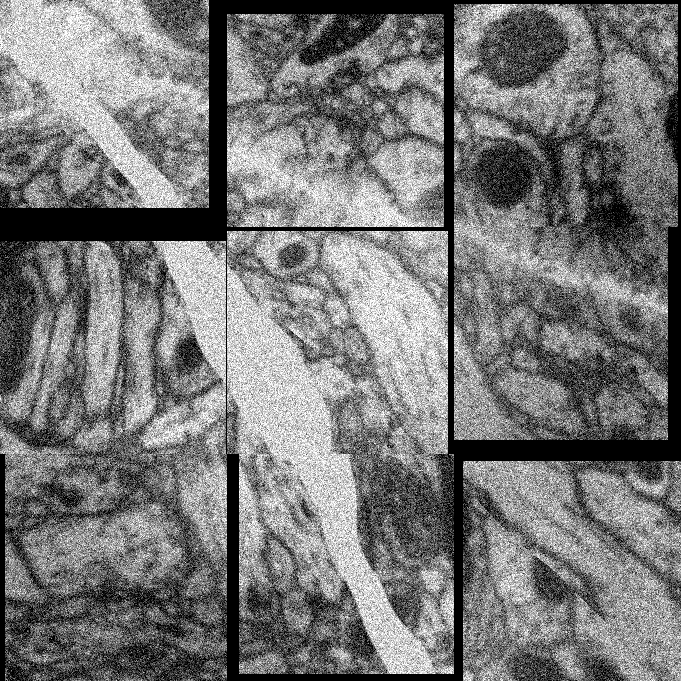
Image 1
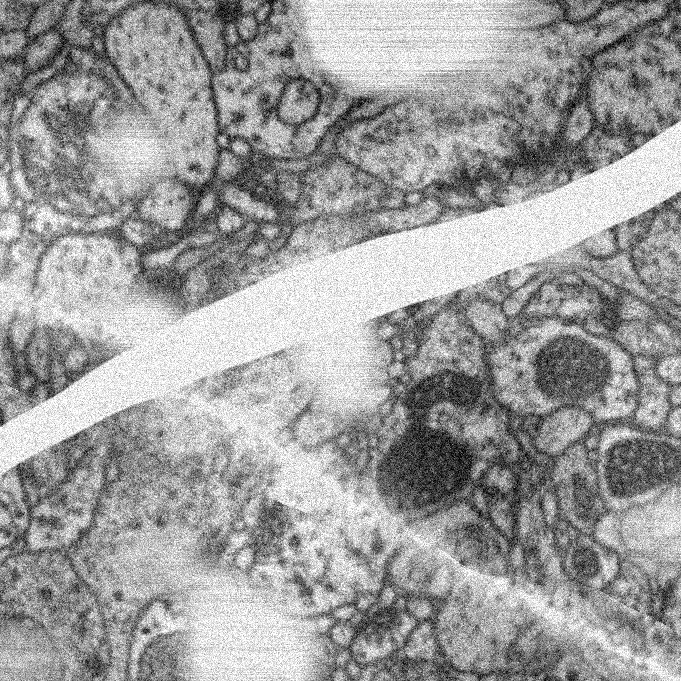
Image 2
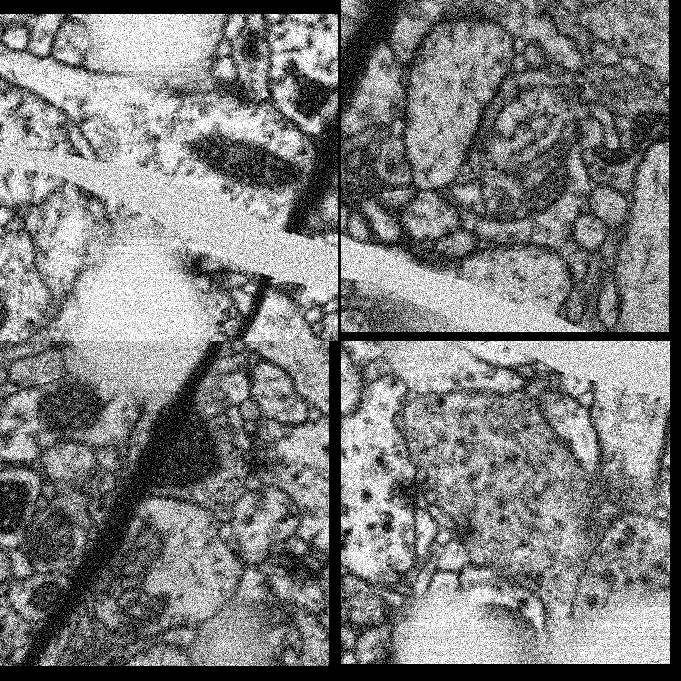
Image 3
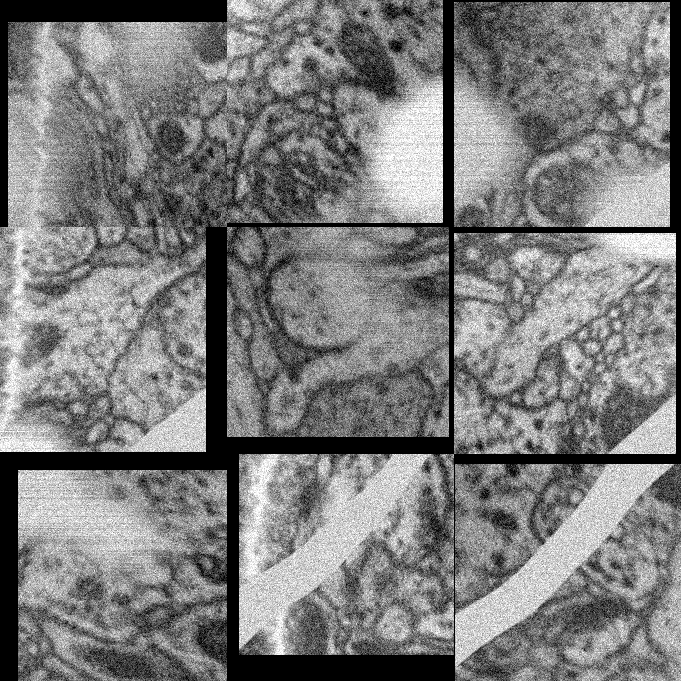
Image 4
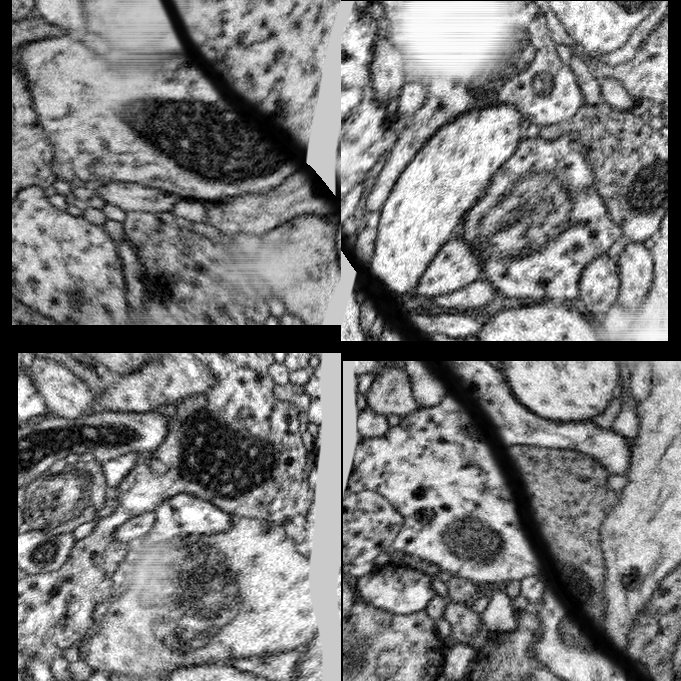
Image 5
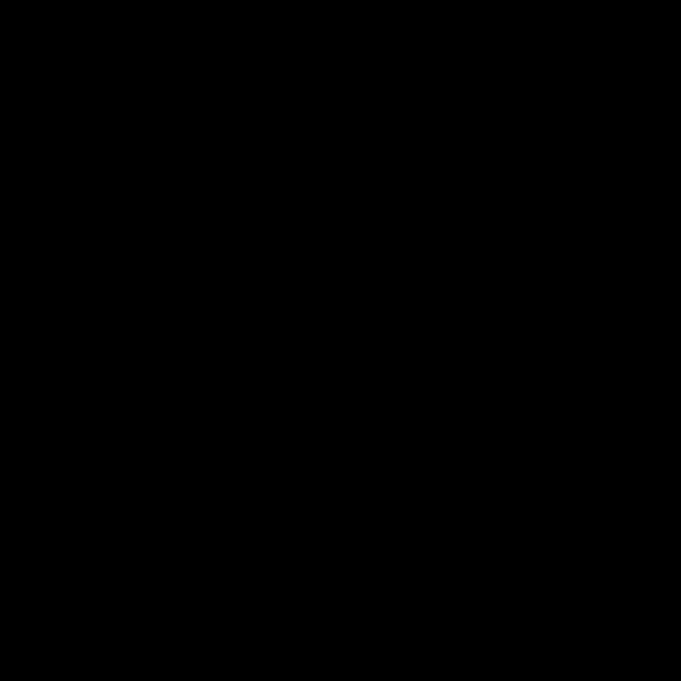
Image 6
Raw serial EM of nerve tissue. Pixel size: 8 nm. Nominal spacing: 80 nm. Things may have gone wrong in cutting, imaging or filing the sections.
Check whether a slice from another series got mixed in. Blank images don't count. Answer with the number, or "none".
1

